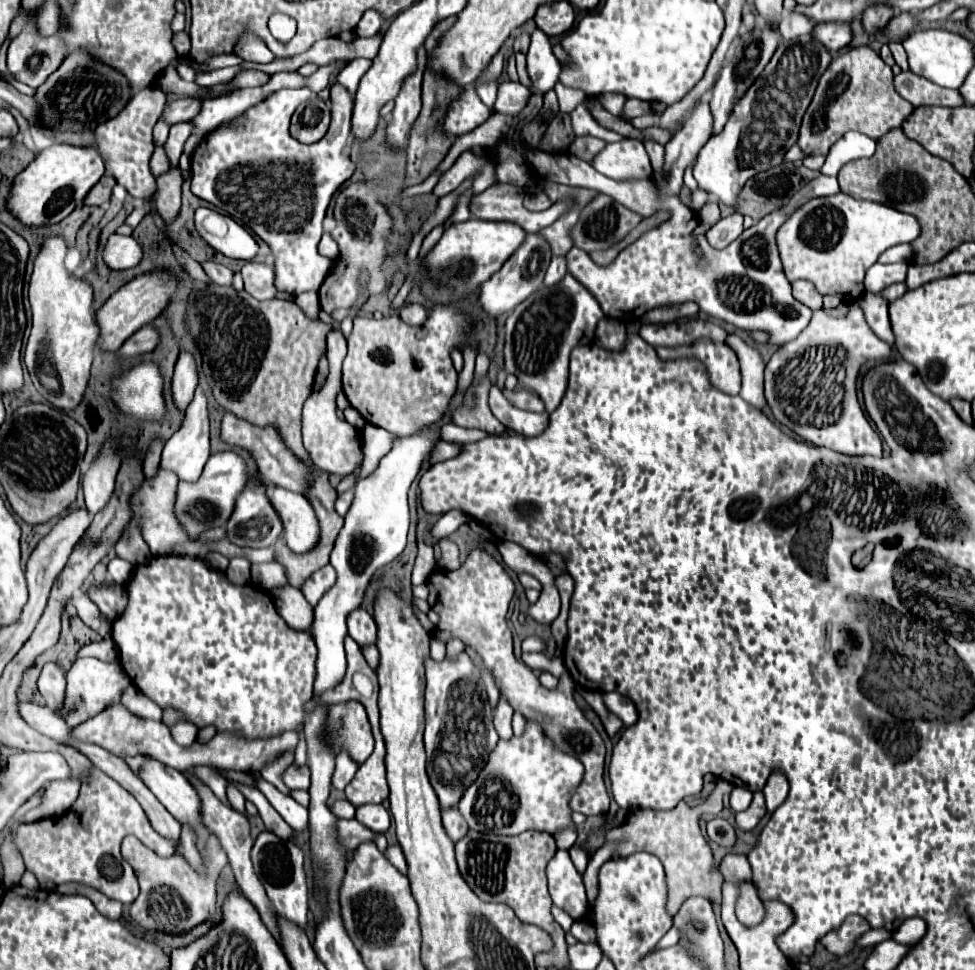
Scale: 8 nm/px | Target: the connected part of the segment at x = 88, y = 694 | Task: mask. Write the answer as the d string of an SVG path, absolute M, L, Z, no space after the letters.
M78 658L72 668L66 674L66 700L64 710L58 712L66 722L74 728L82 724L82 720L88 720L96 716L98 712L106 710L112 704L118 704L122 700L122 692L132 684L130 678L126 678L126 672L122 670L120 662L102 662L98 658Z

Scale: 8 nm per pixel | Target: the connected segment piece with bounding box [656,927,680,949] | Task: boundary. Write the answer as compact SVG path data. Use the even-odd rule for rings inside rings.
M672 927L657 944L656 949L669 947L678 943L680 939L680 933L677 928Z

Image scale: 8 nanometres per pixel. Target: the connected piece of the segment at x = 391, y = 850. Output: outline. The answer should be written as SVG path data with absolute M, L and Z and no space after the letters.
M388 846L388 850L386 850L386 858L388 858L388 860L394 864L394 868L398 868L402 874L408 874L406 858L404 858L400 846Z

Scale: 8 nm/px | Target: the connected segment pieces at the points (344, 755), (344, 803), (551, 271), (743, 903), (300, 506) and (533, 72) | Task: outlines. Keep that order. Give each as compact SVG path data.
M342 750L336 756L336 770L334 770L334 776L332 776L332 786L336 790L344 790L346 784L354 778L356 770L358 770L358 764L350 758L350 754L346 750Z
M336 800L332 810L338 818L354 818L354 812L356 812L356 808L348 800Z
M554 256L550 266L548 266L548 272L546 272L546 278L544 278L544 284L550 288L550 286L556 286L558 282L562 282L562 278L566 276L566 260L562 256Z
M742 884L740 888L740 896L736 902L736 916L744 926L758 926L764 916L766 916L766 908L762 904L762 900L756 894L756 888L752 884Z
M266 482L266 492L284 522L284 538L292 552L306 554L320 542L320 526L310 502L286 488Z
M536 28L532 34L532 44L528 50L528 74L532 78L532 92L548 92L554 88L562 64L552 52L550 38Z

